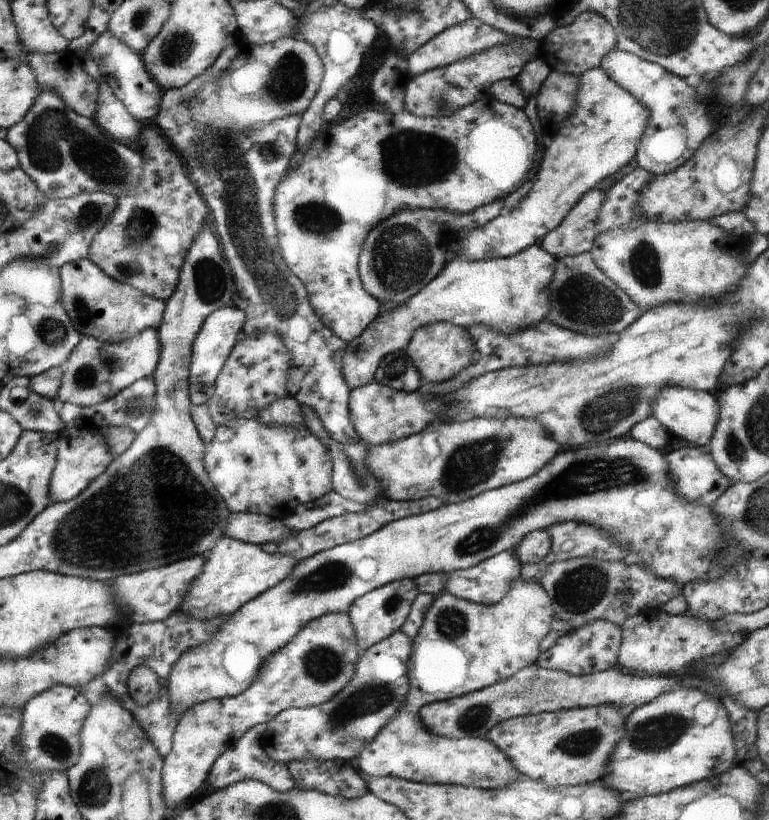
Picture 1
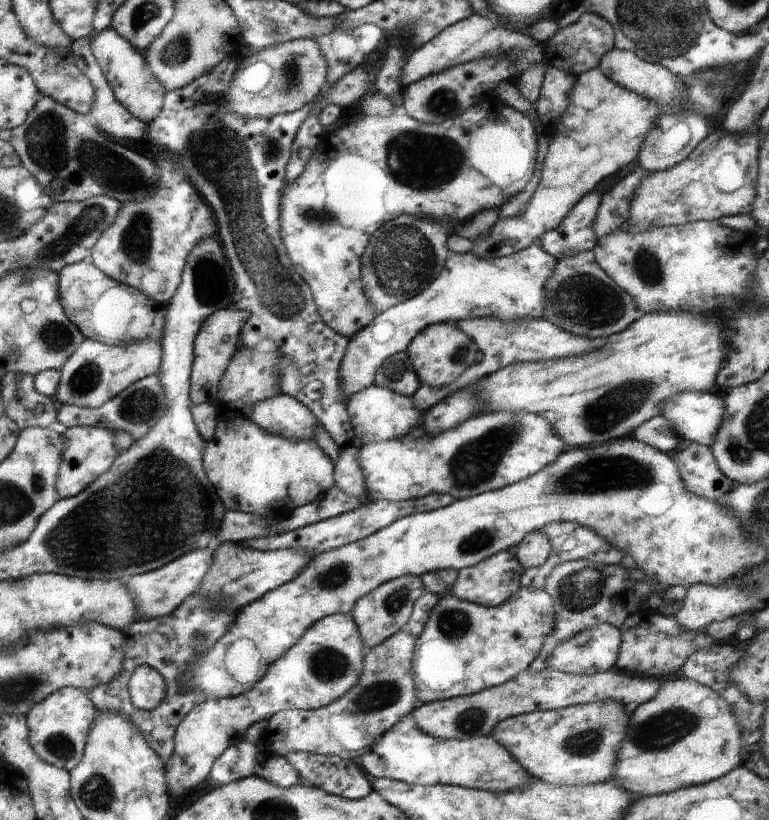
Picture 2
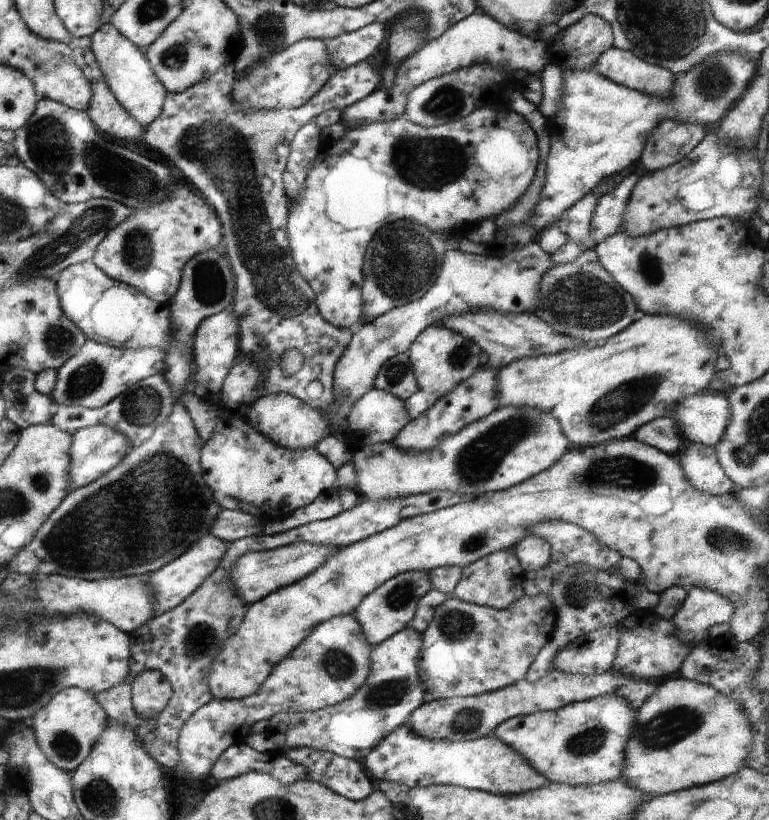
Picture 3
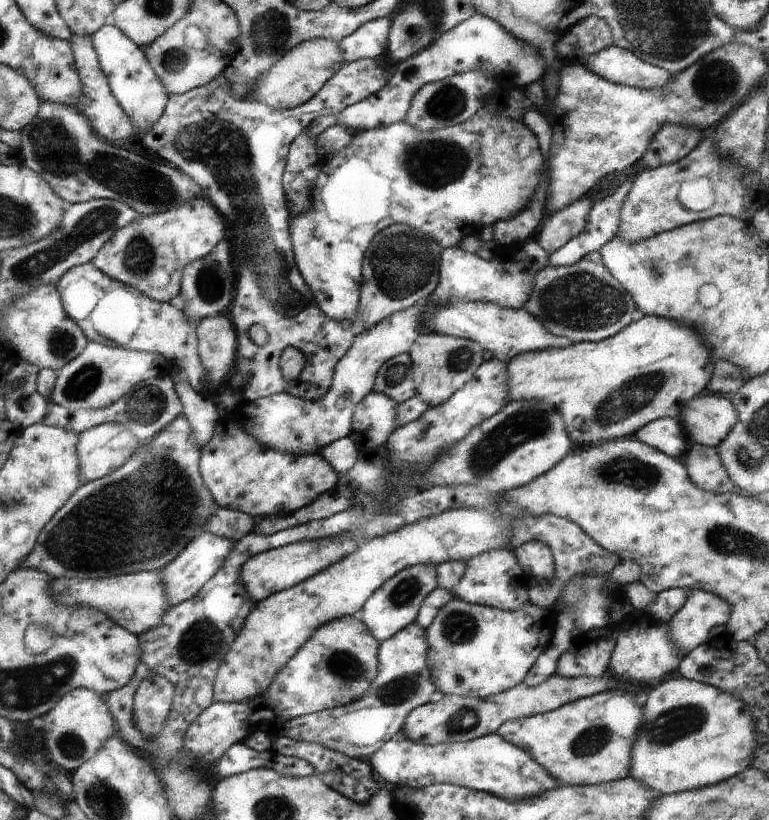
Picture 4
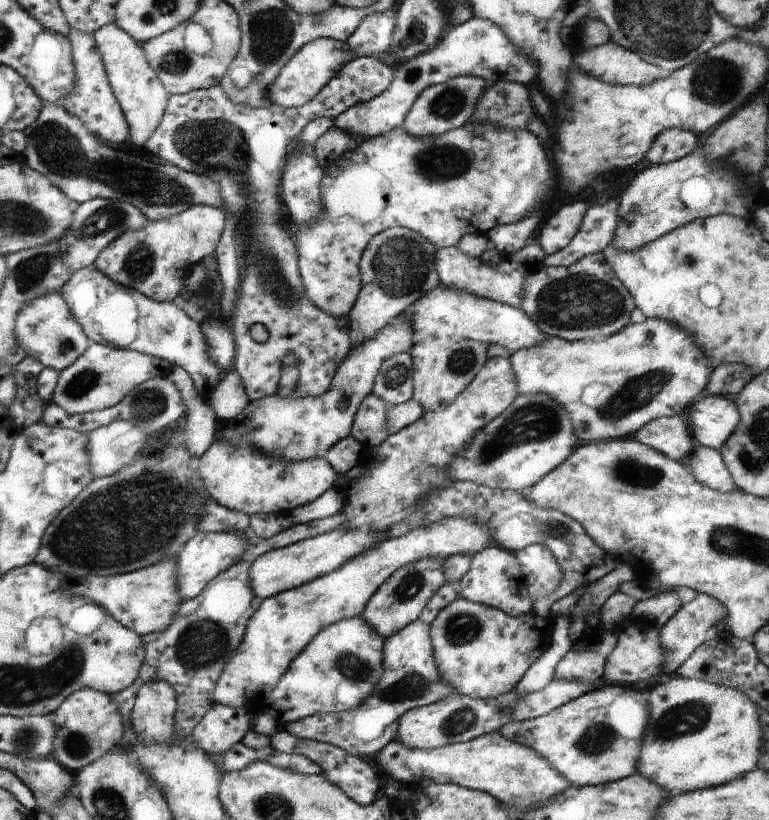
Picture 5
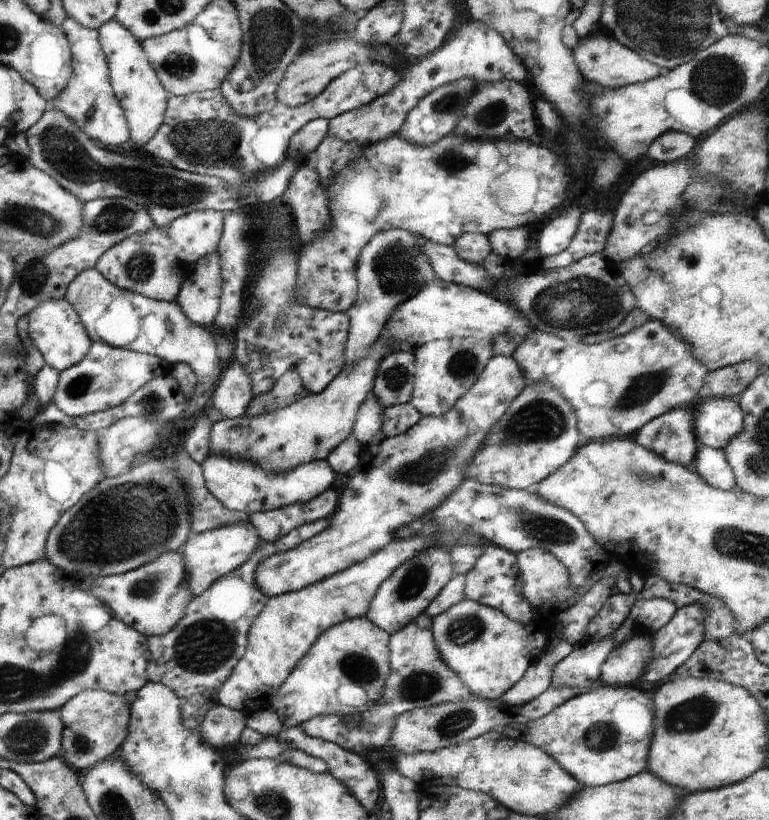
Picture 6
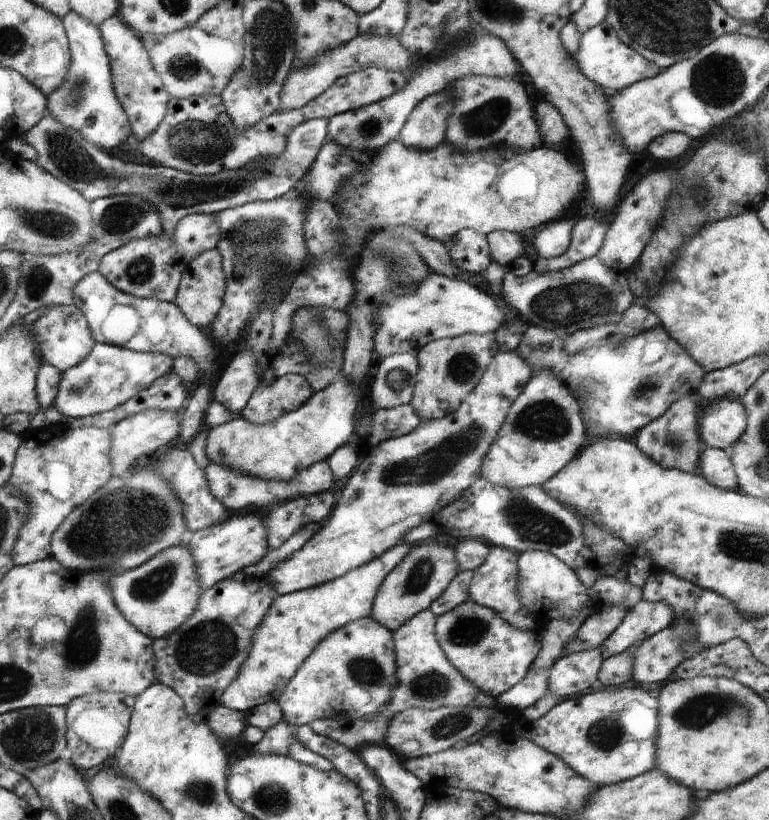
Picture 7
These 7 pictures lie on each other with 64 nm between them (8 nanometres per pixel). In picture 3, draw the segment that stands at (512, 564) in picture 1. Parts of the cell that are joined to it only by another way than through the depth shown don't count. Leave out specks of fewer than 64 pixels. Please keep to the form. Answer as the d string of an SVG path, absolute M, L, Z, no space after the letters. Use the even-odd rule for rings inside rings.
M514 548L483 556L463 568L463 578L452 592L452 596L467 603L507 609L524 595L523 582L525 571L514 554Z

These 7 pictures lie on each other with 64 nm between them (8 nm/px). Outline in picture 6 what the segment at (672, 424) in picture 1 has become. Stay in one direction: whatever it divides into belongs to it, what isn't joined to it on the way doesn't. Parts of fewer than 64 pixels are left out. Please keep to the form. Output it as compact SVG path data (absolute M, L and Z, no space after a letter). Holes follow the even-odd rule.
M738 398L696 400L695 425L702 445L724 449L744 429L744 410Z

